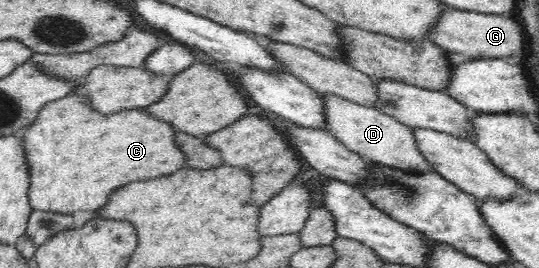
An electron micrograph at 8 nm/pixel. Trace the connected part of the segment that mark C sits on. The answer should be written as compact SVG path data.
M74 94L64 96L46 104L36 120L21 133L26 151L26 163L30 173L30 188L28 188L28 203L36 211L51 211L71 215L74 212L98 211L106 202L108 196L130 182L144 182L150 178L168 176L184 167L186 156L176 145L174 136L176 130L172 124L156 119L144 109L130 109L108 115L96 111L90 105L90 99L84 95Z

